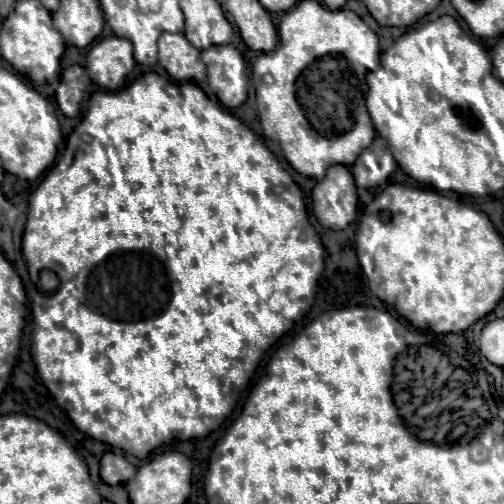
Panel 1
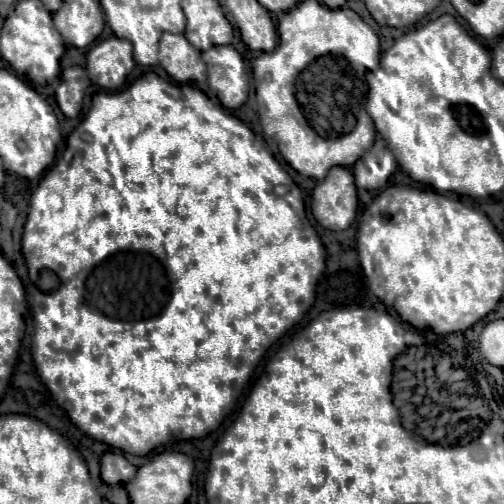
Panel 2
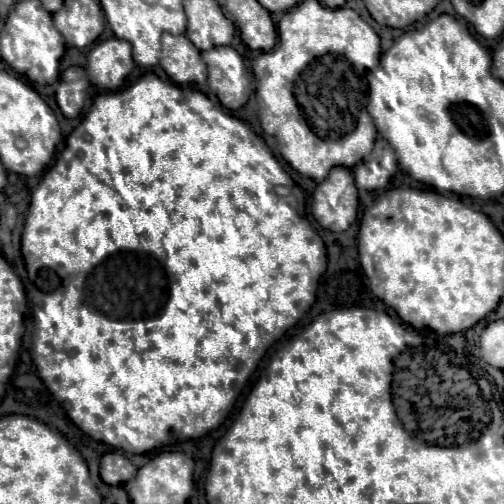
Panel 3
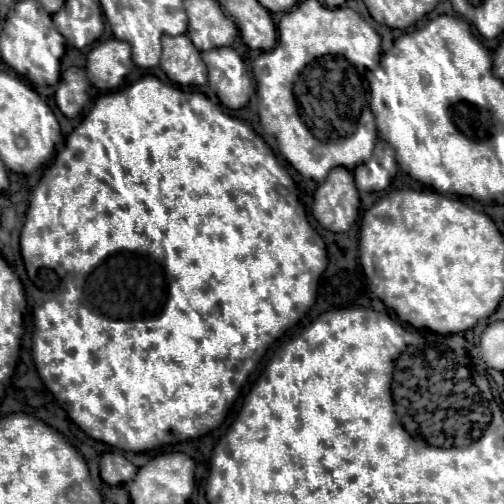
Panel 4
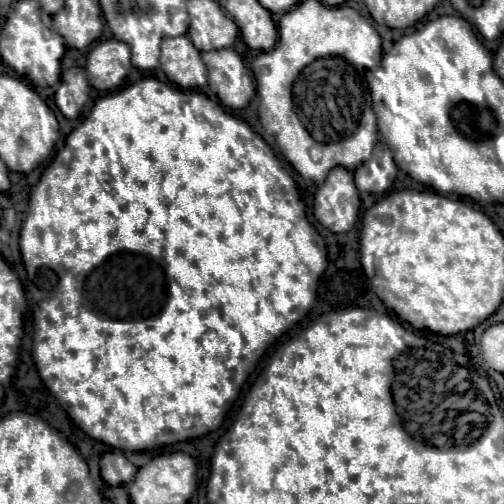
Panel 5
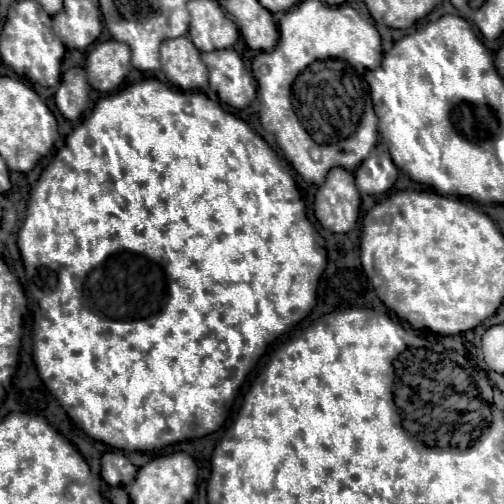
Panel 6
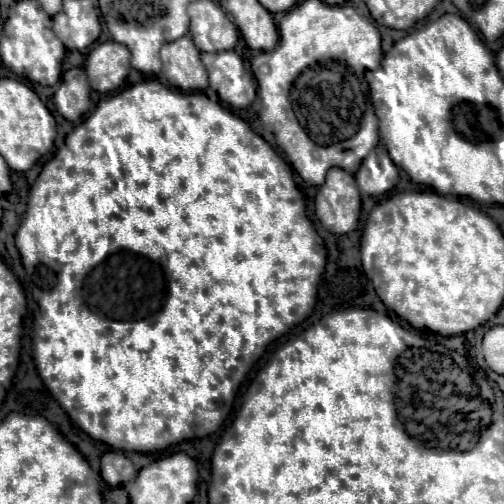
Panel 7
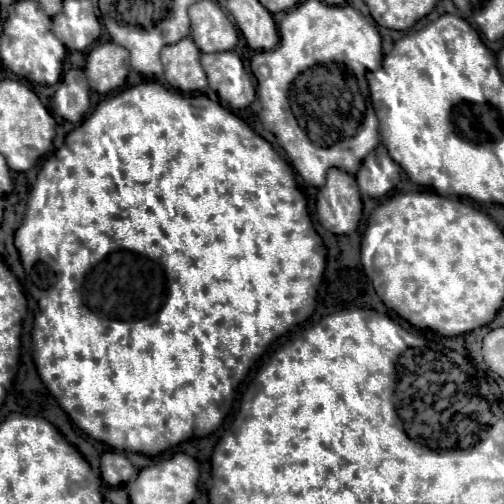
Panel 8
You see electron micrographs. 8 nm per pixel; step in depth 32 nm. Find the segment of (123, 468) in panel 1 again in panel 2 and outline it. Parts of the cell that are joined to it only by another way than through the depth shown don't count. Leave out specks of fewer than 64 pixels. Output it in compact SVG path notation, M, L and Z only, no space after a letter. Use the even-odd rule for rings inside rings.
M106 452L100 462L100 478L106 484L126 484L136 474L136 466L132 466L122 452Z

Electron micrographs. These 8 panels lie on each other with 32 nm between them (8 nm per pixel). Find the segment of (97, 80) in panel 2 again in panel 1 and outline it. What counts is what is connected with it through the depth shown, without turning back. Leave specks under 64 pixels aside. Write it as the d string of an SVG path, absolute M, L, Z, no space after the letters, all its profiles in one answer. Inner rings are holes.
M118 36L96 42L86 56L86 70L90 80L108 90L118 90L132 72L134 64L132 42Z

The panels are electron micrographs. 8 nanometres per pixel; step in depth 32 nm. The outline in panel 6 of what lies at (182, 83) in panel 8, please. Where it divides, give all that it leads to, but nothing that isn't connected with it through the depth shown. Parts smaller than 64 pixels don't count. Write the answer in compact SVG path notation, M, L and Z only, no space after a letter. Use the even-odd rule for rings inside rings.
M188 36L164 40L160 48L162 72L168 82L182 90L200 90L208 84L208 68Z

